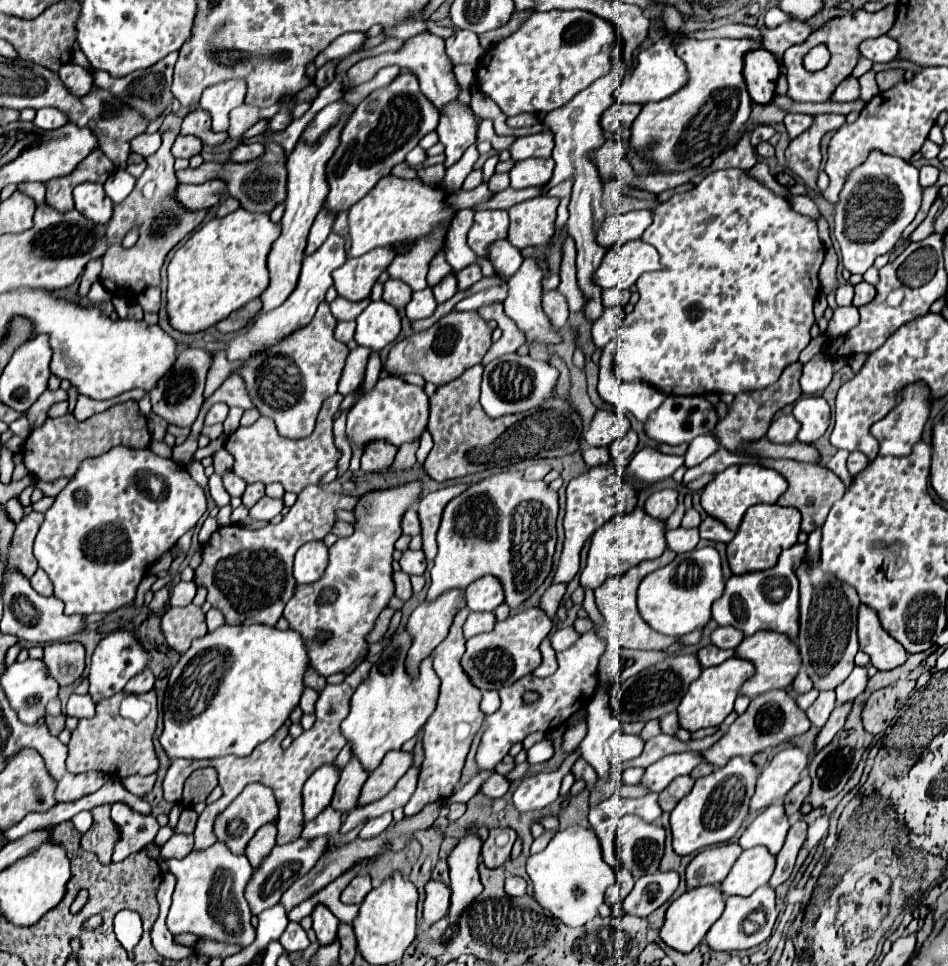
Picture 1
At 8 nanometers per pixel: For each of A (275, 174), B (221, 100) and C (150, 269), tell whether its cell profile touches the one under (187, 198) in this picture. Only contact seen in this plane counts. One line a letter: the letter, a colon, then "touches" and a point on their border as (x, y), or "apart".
A: touches (208, 180)
B: apart
C: touches (184, 204)

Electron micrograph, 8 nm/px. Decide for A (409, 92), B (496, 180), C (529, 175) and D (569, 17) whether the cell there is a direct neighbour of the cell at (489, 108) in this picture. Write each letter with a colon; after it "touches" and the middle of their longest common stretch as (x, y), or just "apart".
A: apart
B: apart
C: apart
D: touches (494, 102)

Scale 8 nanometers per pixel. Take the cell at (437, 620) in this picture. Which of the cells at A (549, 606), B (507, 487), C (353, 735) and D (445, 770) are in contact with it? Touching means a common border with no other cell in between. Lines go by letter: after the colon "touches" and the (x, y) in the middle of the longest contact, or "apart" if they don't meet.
A: apart
B: touches (442, 594)
C: touches (406, 656)
D: touches (448, 630)

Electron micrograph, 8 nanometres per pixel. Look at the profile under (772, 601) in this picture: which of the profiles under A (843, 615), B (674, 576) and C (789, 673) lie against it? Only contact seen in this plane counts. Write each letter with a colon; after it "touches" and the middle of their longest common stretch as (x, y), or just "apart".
A: touches (798, 625)
B: touches (716, 600)
C: touches (773, 630)

